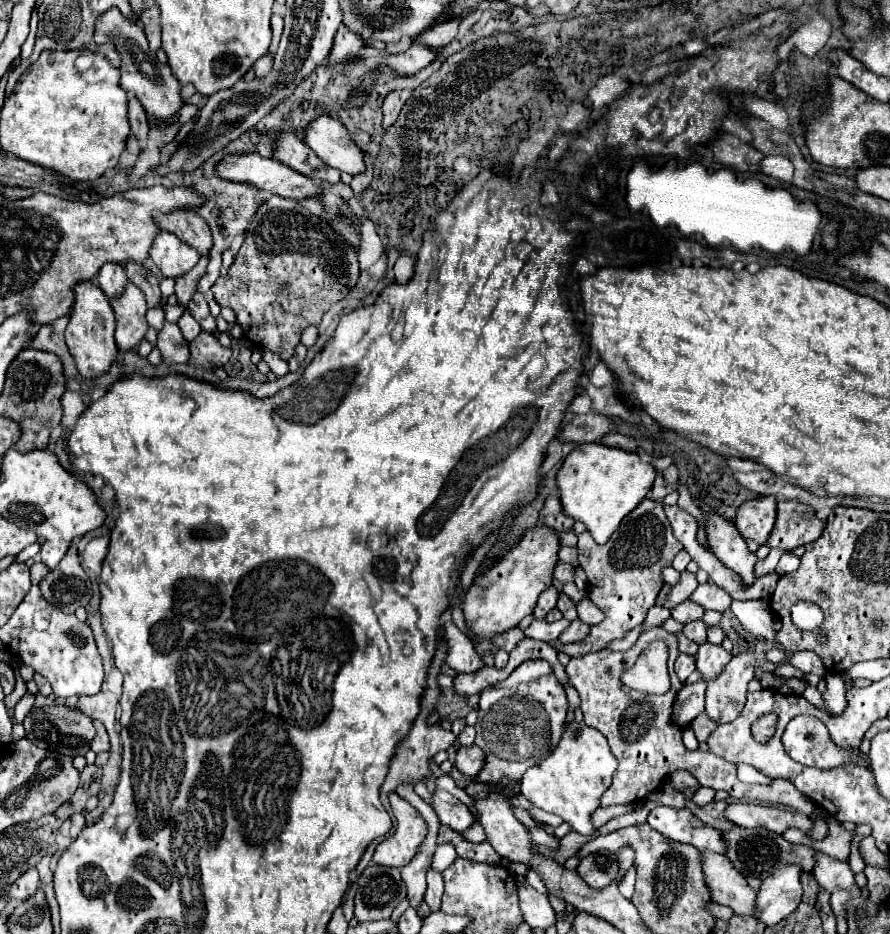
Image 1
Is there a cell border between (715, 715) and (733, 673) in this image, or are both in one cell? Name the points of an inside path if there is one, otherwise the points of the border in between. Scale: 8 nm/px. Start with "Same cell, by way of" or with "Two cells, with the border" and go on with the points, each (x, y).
Same cell, by way of (712, 695), (728, 692)

